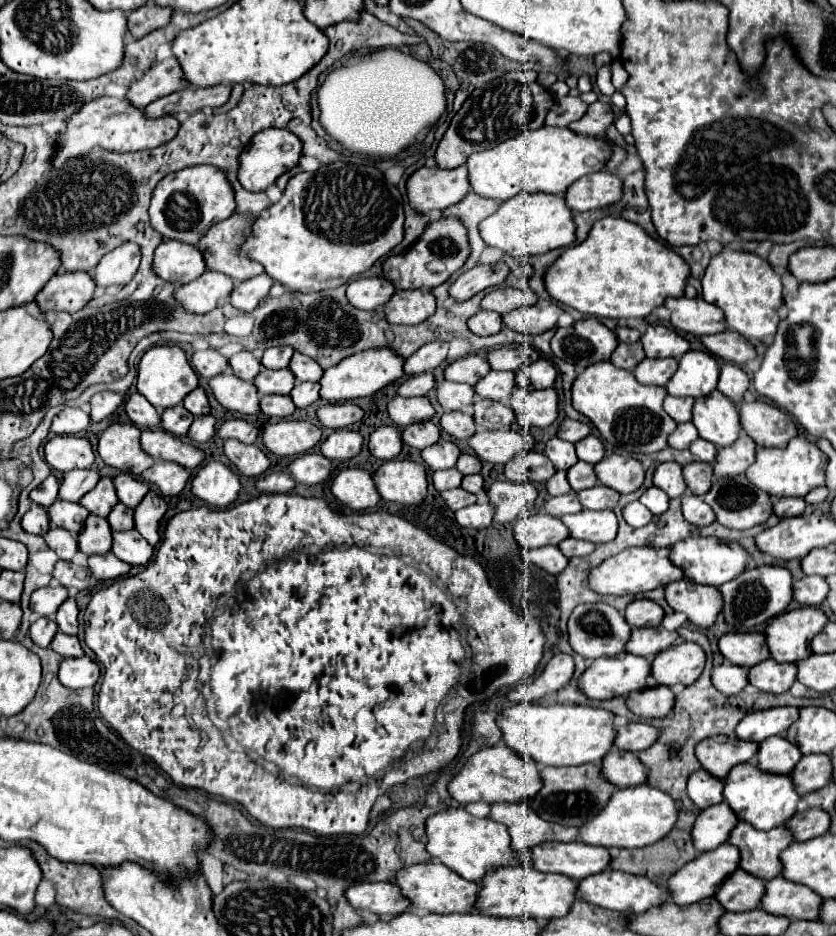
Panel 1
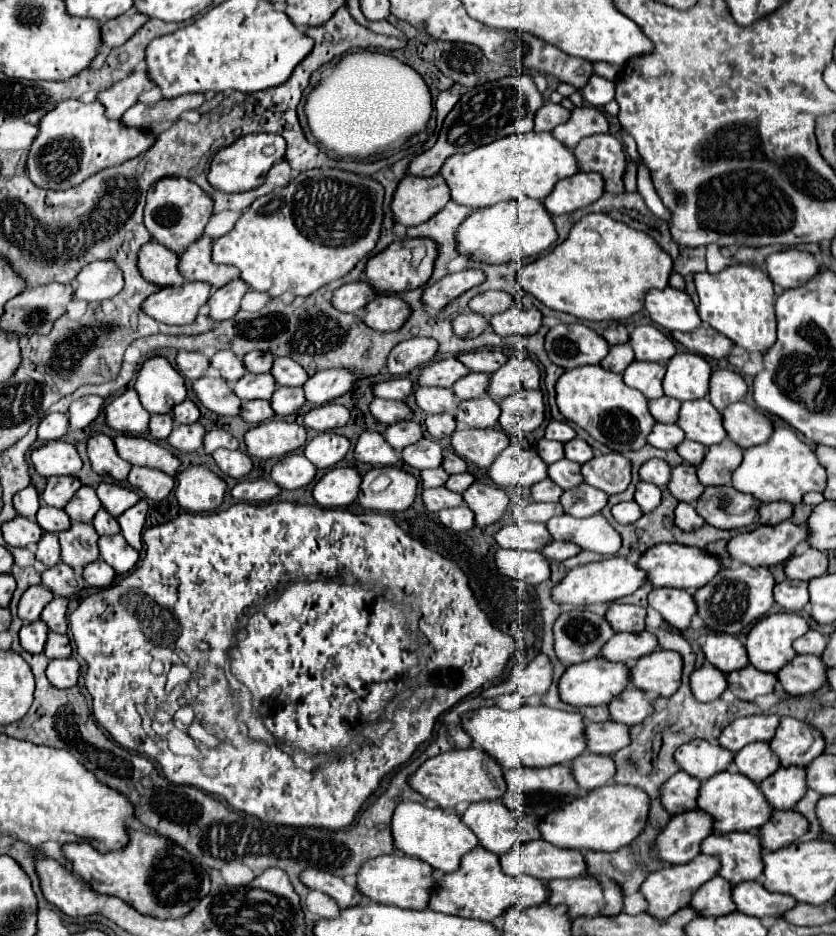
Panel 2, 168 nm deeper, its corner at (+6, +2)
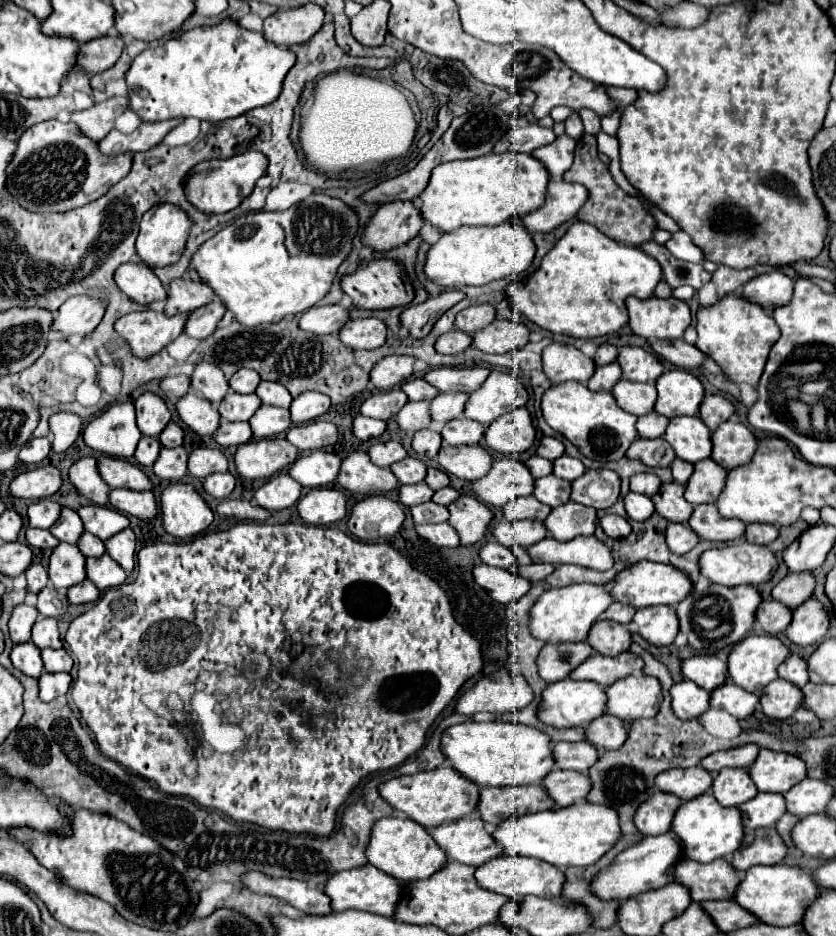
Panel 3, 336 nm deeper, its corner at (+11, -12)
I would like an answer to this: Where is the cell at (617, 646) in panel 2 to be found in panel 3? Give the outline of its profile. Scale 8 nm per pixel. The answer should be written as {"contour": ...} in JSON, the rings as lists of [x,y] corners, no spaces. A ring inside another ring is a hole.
{"contour":[[[623,652],[619,656],[589,656],[581,666],[577,666],[569,678],[573,680],[593,680],[601,686],[611,686],[619,678],[629,674],[639,674],[643,670],[643,660],[633,652]]]}

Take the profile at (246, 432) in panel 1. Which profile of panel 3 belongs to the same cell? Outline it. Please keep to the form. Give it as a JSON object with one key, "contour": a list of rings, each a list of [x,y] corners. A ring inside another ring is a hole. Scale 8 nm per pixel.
{"contour":[[[197,448],[189,456],[189,472],[195,478],[207,478],[213,472],[227,472],[227,458],[217,448]]]}

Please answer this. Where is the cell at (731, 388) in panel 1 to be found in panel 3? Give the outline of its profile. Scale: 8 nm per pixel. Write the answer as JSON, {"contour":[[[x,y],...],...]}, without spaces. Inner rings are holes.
{"contour":[[[711,394],[711,396],[705,396],[703,402],[701,402],[701,420],[709,426],[711,432],[717,430],[717,426],[725,420],[729,420],[729,416],[735,412],[735,406],[731,400],[727,400],[725,396],[721,394]]]}

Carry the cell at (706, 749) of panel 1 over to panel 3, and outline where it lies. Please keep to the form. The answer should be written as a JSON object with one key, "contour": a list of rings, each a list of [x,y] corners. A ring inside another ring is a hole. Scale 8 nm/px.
{"contour":[[[701,766],[671,768],[671,770],[661,772],[655,778],[655,784],[659,786],[659,790],[671,792],[671,794],[679,796],[681,800],[691,800],[691,798],[711,790],[713,776],[711,776],[711,772],[705,772],[705,768],[701,768]]]}

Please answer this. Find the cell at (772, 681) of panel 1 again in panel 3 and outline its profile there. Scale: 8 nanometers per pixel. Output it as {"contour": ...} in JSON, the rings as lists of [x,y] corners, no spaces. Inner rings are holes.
{"contour":[[[727,682],[725,686],[711,692],[711,706],[725,710],[739,720],[749,718],[755,712],[757,704],[759,704],[757,694],[745,692],[743,688],[737,688],[737,684],[733,682]]]}

